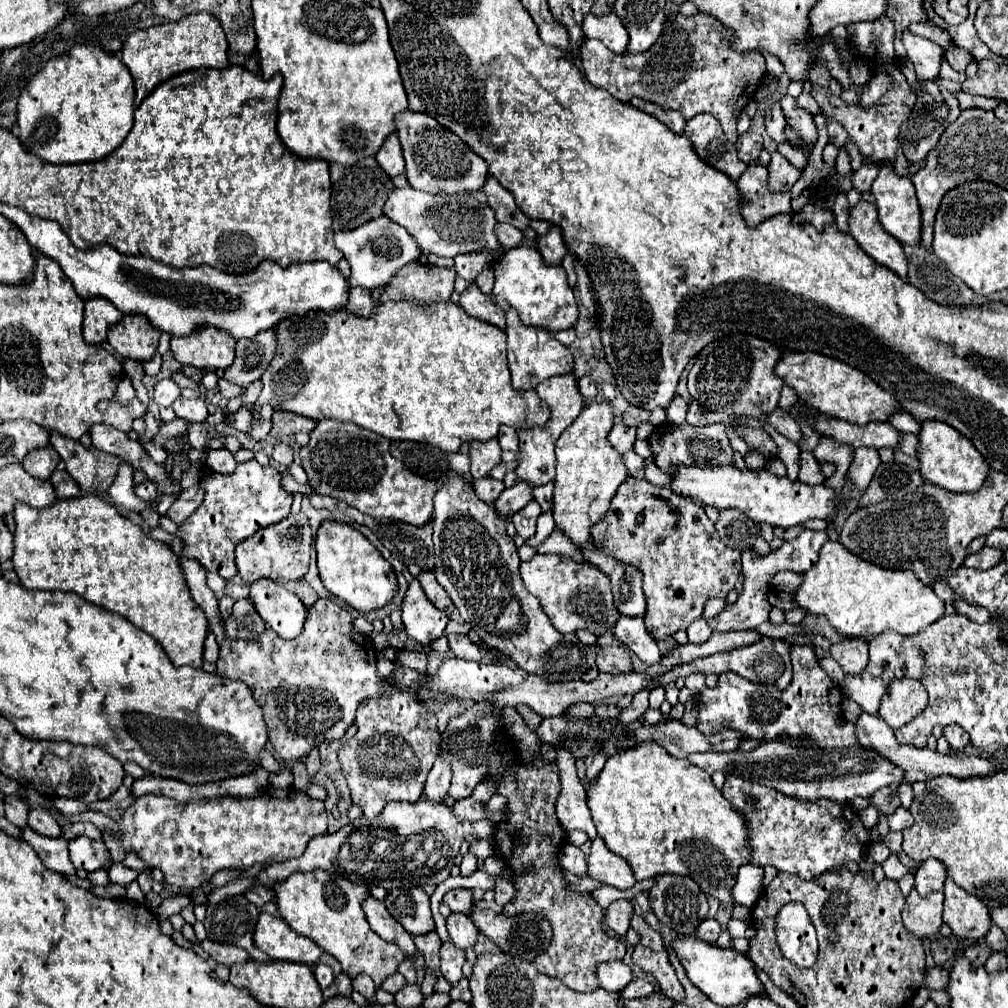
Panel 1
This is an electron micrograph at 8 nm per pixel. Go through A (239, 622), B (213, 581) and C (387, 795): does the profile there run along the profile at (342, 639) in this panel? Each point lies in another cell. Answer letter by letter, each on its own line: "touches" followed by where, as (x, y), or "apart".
A: touches (240, 639)
B: touches (209, 587)
C: touches (370, 698)

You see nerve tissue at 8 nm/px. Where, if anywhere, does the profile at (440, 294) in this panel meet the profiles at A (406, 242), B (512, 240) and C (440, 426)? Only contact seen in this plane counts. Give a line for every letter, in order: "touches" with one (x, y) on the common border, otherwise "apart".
A: touches (398, 271)
B: apart
C: touches (415, 299)

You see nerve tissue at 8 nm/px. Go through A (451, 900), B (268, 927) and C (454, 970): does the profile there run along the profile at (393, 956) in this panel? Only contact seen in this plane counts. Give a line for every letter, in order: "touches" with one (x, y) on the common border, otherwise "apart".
A: apart
B: touches (301, 934)
C: apart

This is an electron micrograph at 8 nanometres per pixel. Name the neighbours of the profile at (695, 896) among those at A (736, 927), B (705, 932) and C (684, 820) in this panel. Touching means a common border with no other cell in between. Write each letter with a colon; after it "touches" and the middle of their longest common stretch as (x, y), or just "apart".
A: apart
B: touches (699, 925)
C: touches (685, 876)

